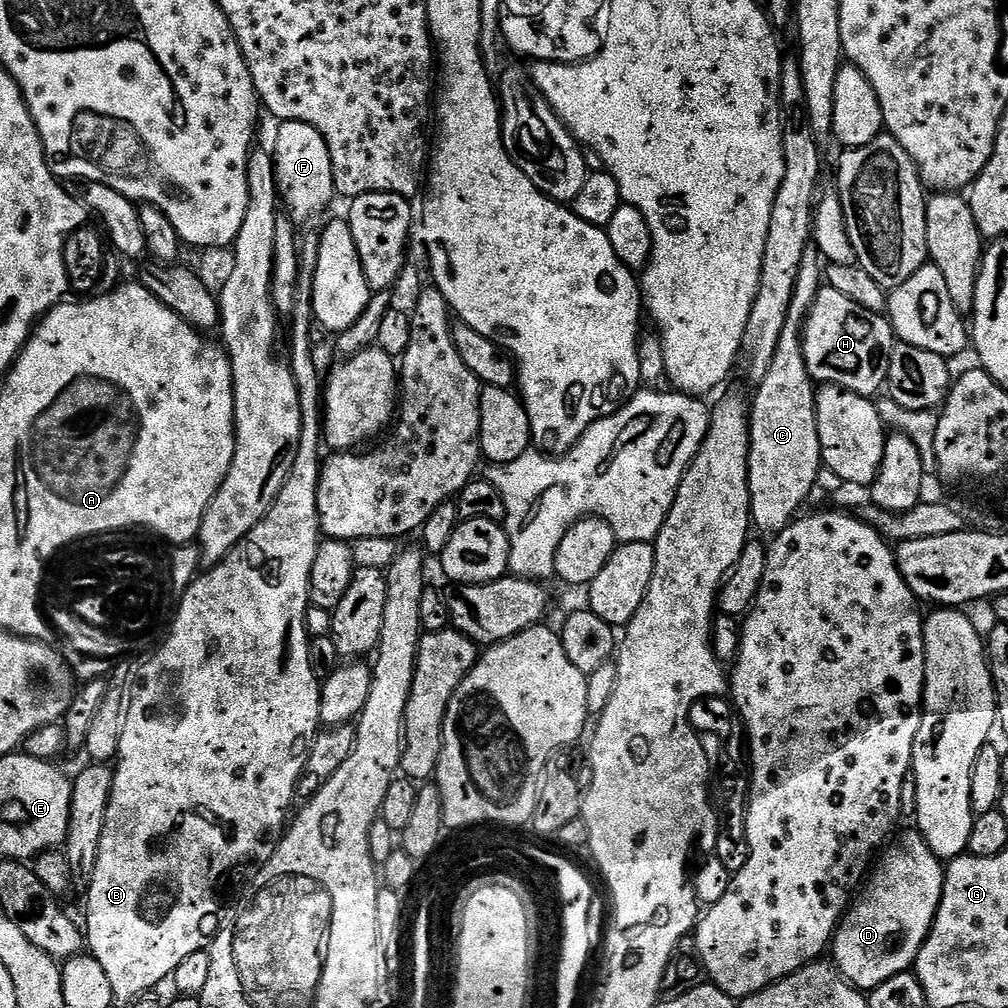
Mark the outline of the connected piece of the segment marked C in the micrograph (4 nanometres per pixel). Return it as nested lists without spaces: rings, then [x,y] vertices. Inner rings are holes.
[[[809,246],[798,270],[798,282],[794,286],[794,298],[790,298],[790,314],[786,314],[786,326],[782,326],[782,338],[778,338],[778,350],[774,350],[774,362],[766,370],[766,378],[755,385],[756,397],[750,400],[748,429],[750,430],[750,454],[748,455],[748,489],[752,507],[751,523],[760,532],[775,534],[787,528],[797,519],[800,507],[808,500],[812,487],[817,487],[822,476],[820,439],[816,421],[817,385],[806,366],[804,357],[804,323],[818,298],[826,272],[822,267],[822,257],[815,247]]]

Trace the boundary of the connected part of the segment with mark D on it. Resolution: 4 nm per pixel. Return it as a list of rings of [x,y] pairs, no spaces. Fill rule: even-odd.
[[[911,831],[902,833],[900,837],[897,835],[896,845],[892,849],[889,847],[879,857],[880,869],[871,873],[872,881],[870,876],[862,891],[855,897],[854,903],[844,913],[836,935],[832,937],[830,956],[832,952],[834,966],[855,988],[871,990],[886,982],[886,978],[894,978],[894,974],[909,971],[915,965],[916,955],[920,953],[920,947],[932,929],[944,889],[945,865],[932,853],[930,846],[926,846],[920,831]]]

